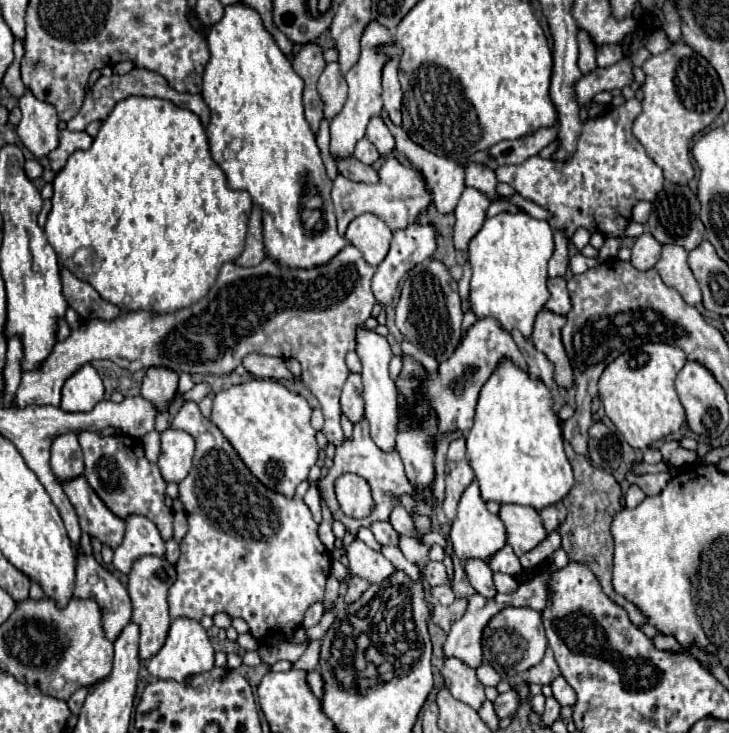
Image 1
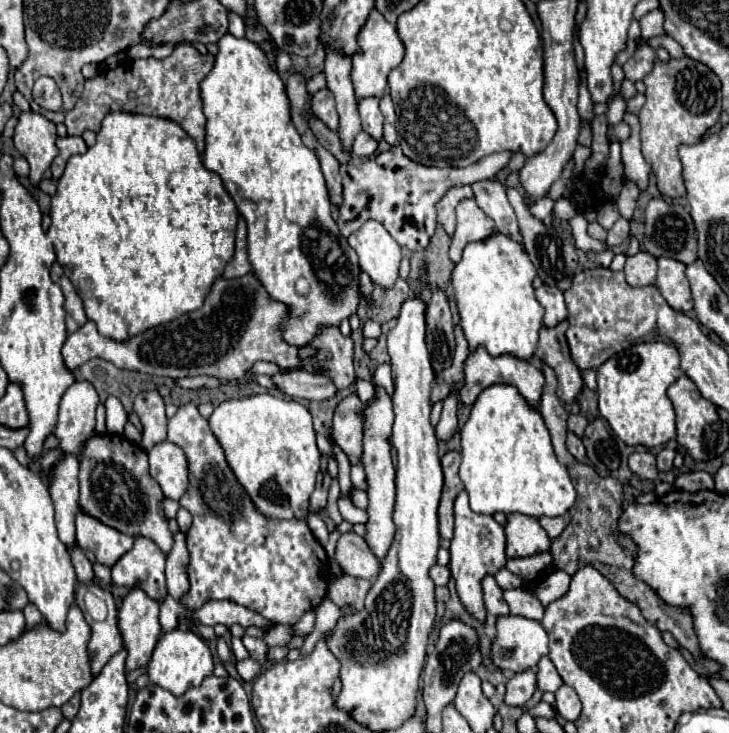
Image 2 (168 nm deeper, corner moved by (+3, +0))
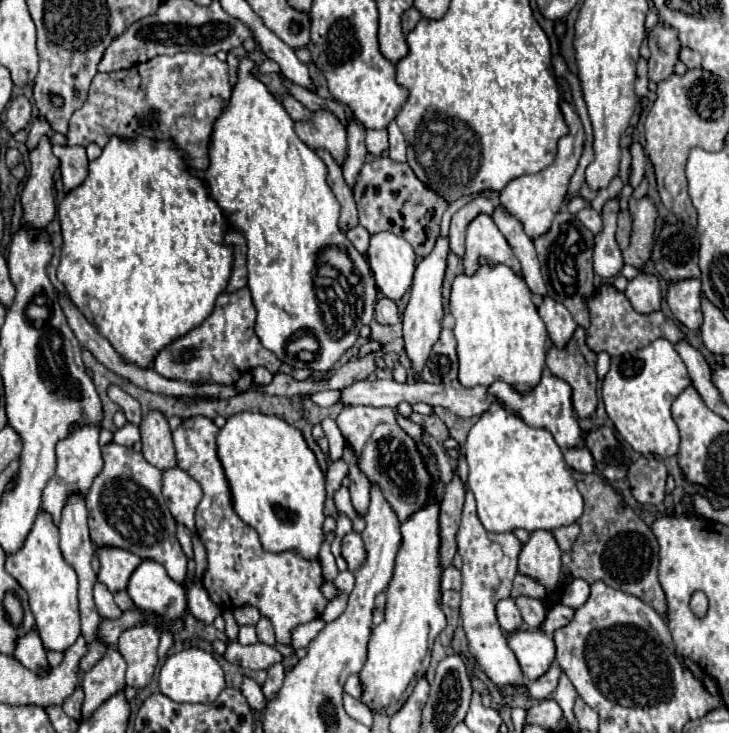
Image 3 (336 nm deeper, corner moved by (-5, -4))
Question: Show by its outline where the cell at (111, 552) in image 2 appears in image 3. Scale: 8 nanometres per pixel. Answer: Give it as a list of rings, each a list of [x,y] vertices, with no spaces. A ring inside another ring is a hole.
[[[101,548],[97,550],[101,570],[97,574],[97,580],[107,586],[109,592],[119,592],[127,588],[127,582],[135,568],[141,564],[139,556],[133,556],[131,552],[121,552],[121,548]]]

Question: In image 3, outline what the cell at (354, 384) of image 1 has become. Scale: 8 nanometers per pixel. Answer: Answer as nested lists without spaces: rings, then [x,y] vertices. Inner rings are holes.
[[[345,448],[343,452],[343,460],[349,464],[349,478],[351,478],[349,492],[351,492],[353,508],[359,516],[365,516],[369,508],[369,484],[365,476],[361,476],[361,470],[357,468],[357,458],[353,456],[353,452],[349,452],[349,448]]]

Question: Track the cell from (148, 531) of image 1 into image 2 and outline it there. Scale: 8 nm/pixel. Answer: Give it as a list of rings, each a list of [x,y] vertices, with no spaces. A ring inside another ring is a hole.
[[[135,536],[135,542],[133,542],[133,548],[129,552],[125,552],[113,566],[113,572],[111,572],[111,580],[119,586],[135,586],[137,582],[143,584],[143,590],[155,598],[155,600],[161,600],[165,594],[167,594],[167,588],[165,588],[165,554],[157,548],[157,544],[153,544],[153,540],[145,538],[145,536]]]

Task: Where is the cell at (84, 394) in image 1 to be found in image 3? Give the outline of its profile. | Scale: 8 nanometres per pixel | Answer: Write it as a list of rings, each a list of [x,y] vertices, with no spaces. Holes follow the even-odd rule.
[[[75,426],[71,430],[71,436],[57,444],[57,470],[55,470],[55,476],[47,482],[47,486],[43,490],[41,510],[49,512],[53,522],[57,524],[61,518],[61,510],[67,504],[67,498],[75,492],[85,496],[89,492],[95,476],[101,472],[101,468],[103,468],[103,460],[101,460],[101,450],[99,450],[99,428],[93,428],[93,426],[77,428]]]

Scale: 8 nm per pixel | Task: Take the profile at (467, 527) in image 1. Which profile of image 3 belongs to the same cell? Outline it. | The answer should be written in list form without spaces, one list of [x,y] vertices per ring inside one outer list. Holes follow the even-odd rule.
[[[467,490],[465,506],[463,506],[463,518],[457,532],[457,544],[459,554],[463,558],[463,588],[461,588],[461,628],[469,642],[469,652],[479,664],[479,668],[487,674],[487,678],[503,688],[503,686],[517,686],[527,688],[527,678],[521,672],[521,666],[513,654],[513,650],[507,644],[505,634],[501,632],[495,616],[495,604],[499,598],[507,598],[511,592],[511,582],[517,574],[517,556],[521,552],[521,542],[517,536],[501,534],[501,536],[489,536],[485,532],[477,510],[475,510],[475,498]]]

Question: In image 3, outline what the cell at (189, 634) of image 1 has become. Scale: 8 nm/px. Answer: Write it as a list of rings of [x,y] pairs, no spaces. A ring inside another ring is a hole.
[[[201,648],[181,650],[169,656],[159,672],[159,690],[167,698],[179,704],[211,704],[221,694],[223,688],[225,688],[225,678],[221,666],[209,652]]]

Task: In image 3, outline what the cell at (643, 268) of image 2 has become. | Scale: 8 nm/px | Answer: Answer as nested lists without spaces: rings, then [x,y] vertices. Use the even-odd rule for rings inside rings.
[[[637,274],[637,278],[633,278],[627,284],[625,290],[627,300],[631,302],[631,306],[639,312],[639,314],[651,314],[661,306],[661,288],[659,288],[659,280],[657,276],[651,274]]]

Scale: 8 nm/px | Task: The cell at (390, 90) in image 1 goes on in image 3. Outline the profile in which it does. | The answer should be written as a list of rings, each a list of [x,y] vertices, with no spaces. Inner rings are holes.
[[[395,120],[387,126],[387,132],[389,132],[389,158],[395,160],[395,162],[405,162],[405,150],[407,150],[407,146],[405,146],[403,132],[395,124]]]

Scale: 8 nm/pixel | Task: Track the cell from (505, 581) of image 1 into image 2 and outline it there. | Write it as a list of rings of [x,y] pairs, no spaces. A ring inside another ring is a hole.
[[[511,588],[511,590],[503,590],[503,596],[505,596],[505,602],[509,604],[511,614],[525,616],[525,618],[531,618],[531,620],[543,618],[545,610],[531,592],[527,592],[523,588]]]

